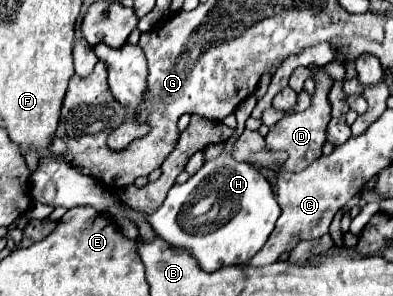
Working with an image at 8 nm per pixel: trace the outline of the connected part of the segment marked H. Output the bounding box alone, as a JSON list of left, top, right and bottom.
[141,94,281,272]

